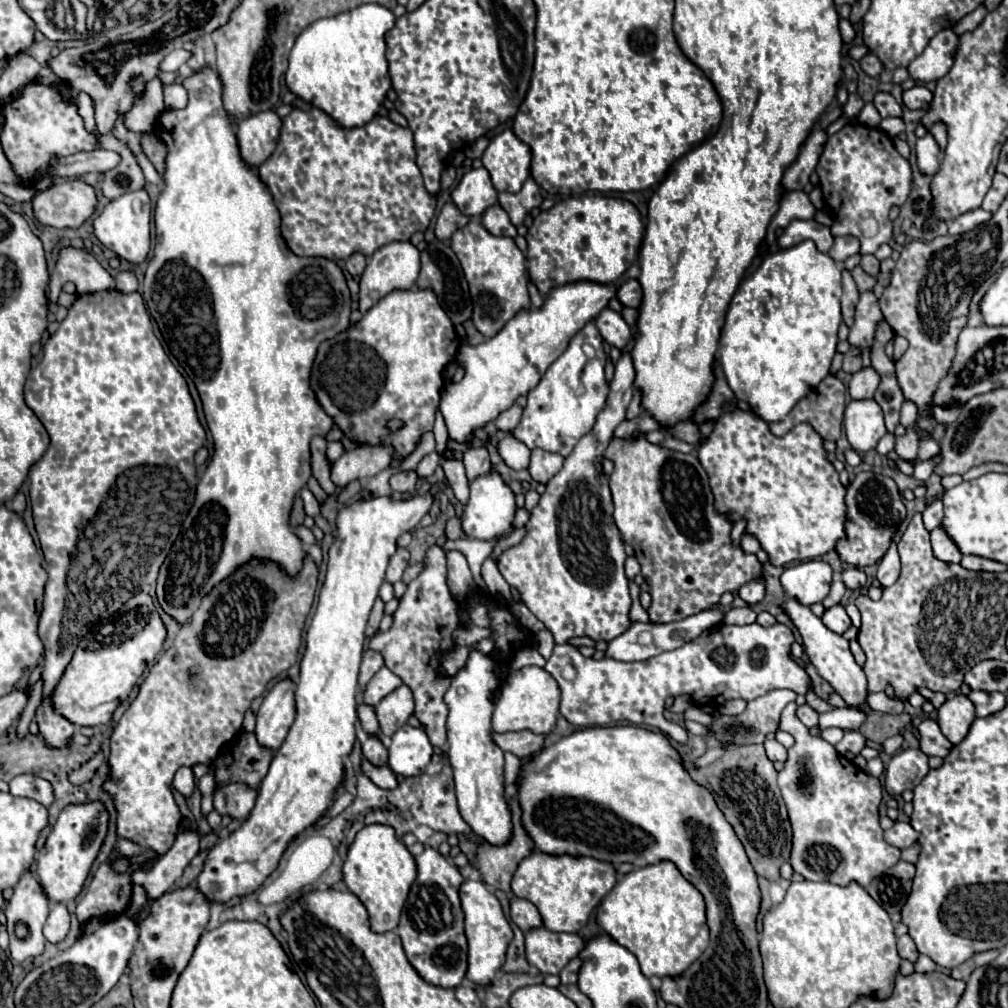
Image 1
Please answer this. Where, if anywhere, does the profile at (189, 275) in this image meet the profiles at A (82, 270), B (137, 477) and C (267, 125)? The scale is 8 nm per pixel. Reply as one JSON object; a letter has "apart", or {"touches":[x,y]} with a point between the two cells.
{"A":"apart","B":{"touches":[179,532]},"C":{"touches":[239,149]}}

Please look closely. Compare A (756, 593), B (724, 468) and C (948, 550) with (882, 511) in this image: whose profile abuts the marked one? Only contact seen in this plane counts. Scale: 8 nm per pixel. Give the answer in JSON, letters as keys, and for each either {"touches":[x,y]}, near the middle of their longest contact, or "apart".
{"A":"apart","B":{"touches":[844,520]},"C":"apart"}

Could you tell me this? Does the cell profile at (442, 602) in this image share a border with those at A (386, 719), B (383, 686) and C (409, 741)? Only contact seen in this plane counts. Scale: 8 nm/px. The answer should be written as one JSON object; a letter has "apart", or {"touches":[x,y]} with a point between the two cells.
{"A":{"touches":[412,695]},"B":{"touches":[394,673]},"C":{"touches":[427,736]}}

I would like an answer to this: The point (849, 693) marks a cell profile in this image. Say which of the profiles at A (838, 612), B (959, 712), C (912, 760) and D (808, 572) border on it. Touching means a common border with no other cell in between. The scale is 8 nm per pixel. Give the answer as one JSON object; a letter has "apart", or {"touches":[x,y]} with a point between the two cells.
{"A":{"touches":[829,628]},"B":"apart","C":"apart","D":{"touches":[798,602]}}

